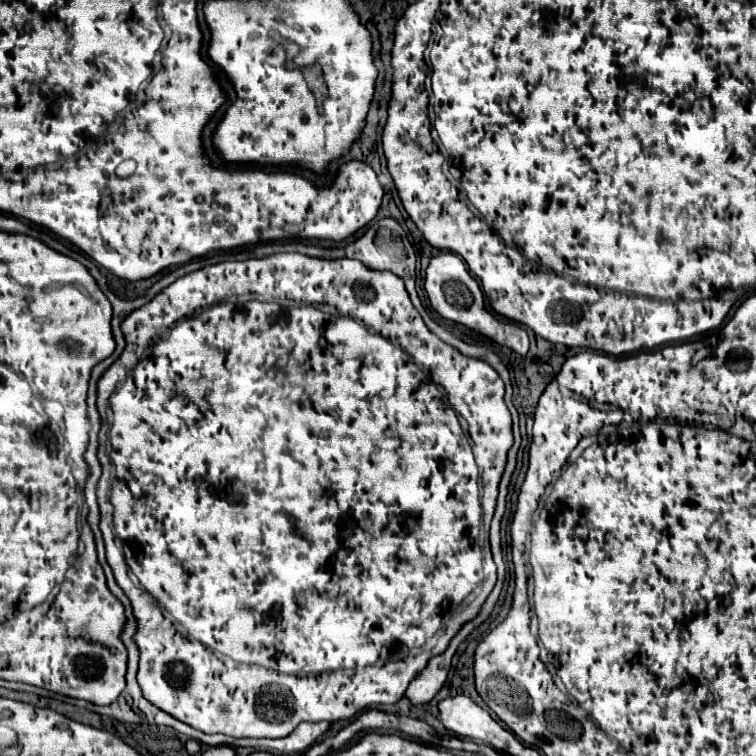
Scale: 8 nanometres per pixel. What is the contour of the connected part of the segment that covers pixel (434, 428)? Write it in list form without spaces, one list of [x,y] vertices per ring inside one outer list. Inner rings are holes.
[[[275,253],[275,255],[267,255],[267,257],[261,257],[261,259],[245,259],[245,261],[225,261],[225,263],[217,263],[217,265],[207,265],[207,267],[203,267],[203,269],[199,269],[199,271],[193,271],[193,273],[187,273],[187,275],[183,275],[183,277],[179,277],[179,279],[177,279],[177,281],[175,281],[175,283],[171,283],[171,285],[169,285],[169,287],[165,287],[165,289],[163,289],[163,291],[161,291],[161,293],[157,293],[157,295],[155,295],[155,297],[153,297],[153,299],[151,299],[151,301],[149,301],[149,303],[147,303],[147,305],[143,305],[143,307],[139,307],[139,309],[135,309],[135,311],[133,311],[133,313],[131,313],[131,315],[127,315],[127,321],[123,321],[123,335],[125,335],[125,341],[127,341],[127,345],[125,345],[125,351],[123,351],[123,353],[121,353],[121,357],[119,357],[119,359],[117,359],[117,361],[115,361],[115,363],[113,363],[113,365],[111,365],[111,367],[109,367],[109,369],[107,369],[107,371],[105,371],[105,373],[103,373],[103,375],[101,375],[101,379],[99,379],[99,381],[97,381],[97,409],[99,409],[99,415],[100,415],[100,416],[101,416],[101,417],[103,417],[103,424],[102,424],[102,427],[101,427],[101,430],[100,430],[100,431],[99,431],[99,449],[98,449],[98,451],[97,451],[97,453],[99,453],[99,455],[97,455],[97,459],[99,459],[99,463],[101,463],[101,469],[103,469],[103,473],[101,473],[101,479],[99,479],[99,483],[97,483],[97,501],[99,501],[99,511],[101,511],[101,521],[99,521],[99,529],[101,529],[101,533],[103,533],[103,541],[105,541],[105,555],[107,555],[107,563],[109,563],[109,567],[111,567],[111,569],[113,569],[113,577],[115,577],[115,581],[117,581],[117,585],[119,585],[119,587],[121,587],[121,589],[123,589],[123,591],[125,591],[125,595],[127,595],[127,597],[129,597],[129,601],[131,601],[131,607],[133,607],[133,615],[135,615],[135,619],[137,619],[137,631],[135,631],[135,635],[133,635],[133,641],[135,641],[135,645],[137,645],[137,649],[139,649],[139,671],[137,671],[137,681],[139,681],[139,687],[141,687],[141,689],[143,689],[143,697],[147,697],[147,701],[151,701],[151,703],[153,703],[153,705],[155,705],[155,707],[159,707],[159,709],[163,709],[163,711],[165,711],[165,713],[169,713],[169,715],[171,715],[171,717],[175,717],[175,719],[179,719],[179,721],[183,721],[183,723],[187,723],[187,725],[191,725],[191,727],[195,727],[195,729],[199,729],[199,731],[203,731],[203,733],[223,733],[223,735],[231,735],[231,737],[267,737],[267,739],[279,739],[279,737],[287,737],[287,735],[291,735],[291,733],[293,733],[293,731],[295,731],[295,727],[297,727],[297,725],[299,725],[299,723],[303,723],[303,721],[313,721],[313,723],[315,723],[315,721],[329,721],[329,723],[333,723],[333,721],[339,721],[339,719],[351,719],[351,717],[353,717],[353,715],[355,715],[355,713],[359,713],[359,711],[361,711],[361,709],[365,709],[365,707],[369,707],[369,705],[393,705],[393,703],[397,703],[397,701],[399,701],[399,699],[401,699],[401,697],[403,697],[403,695],[405,695],[405,691],[407,691],[407,687],[409,687],[409,683],[411,683],[411,681],[413,681],[413,679],[415,679],[415,677],[417,677],[417,675],[419,675],[419,673],[421,673],[421,671],[423,671],[423,669],[425,669],[425,667],[427,667],[427,661],[429,661],[429,659],[431,659],[431,657],[435,657],[435,655],[439,655],[439,653],[443,653],[443,651],[445,651],[445,649],[447,649],[447,645],[449,645],[449,641],[451,641],[451,637],[455,637],[455,633],[457,633],[457,631],[459,631],[459,629],[461,629],[461,627],[463,627],[463,625],[465,625],[465,623],[467,623],[467,621],[471,621],[471,619],[475,619],[475,617],[477,617],[477,615],[479,615],[479,611],[481,611],[481,607],[483,607],[483,601],[486,601],[486,599],[487,599],[487,597],[488,597],[488,595],[489,595],[489,594],[490,594],[490,592],[491,592],[491,591],[492,591],[492,589],[493,589],[493,588],[494,588],[494,585],[495,585],[495,582],[496,582],[496,580],[497,580],[497,574],[496,574],[496,573],[497,573],[497,572],[496,572],[496,571],[497,571],[497,568],[496,568],[496,565],[495,565],[495,563],[494,563],[494,561],[493,561],[493,557],[492,557],[492,553],[491,553],[491,549],[490,549],[490,544],[489,544],[489,539],[488,539],[488,537],[489,537],[489,530],[490,530],[490,523],[491,523],[491,520],[492,520],[492,517],[493,517],[493,515],[494,515],[494,512],[495,512],[495,508],[496,508],[496,503],[497,503],[497,497],[498,497],[498,493],[499,493],[499,490],[498,490],[498,486],[499,486],[499,483],[500,483],[500,481],[501,481],[501,477],[503,477],[503,471],[505,471],[505,465],[507,465],[507,451],[509,451],[509,449],[511,449],[511,445],[513,445],[513,429],[511,429],[511,413],[509,413],[509,409],[507,409],[507,405],[505,405],[505,401],[503,401],[503,395],[505,395],[505,385],[503,385],[503,381],[501,381],[501,377],[499,377],[499,375],[497,375],[497,371],[495,371],[495,369],[493,369],[493,367],[491,367],[491,365],[489,365],[489,363],[485,363],[485,361],[481,361],[481,359],[475,359],[475,357],[467,357],[467,355],[463,355],[463,353],[461,353],[461,351],[459,351],[459,349],[455,349],[455,347],[453,347],[453,345],[447,345],[447,343],[445,343],[445,341],[441,341],[441,339],[439,339],[439,337],[437,337],[437,335],[433,335],[433,333],[431,333],[431,331],[429,331],[429,329],[427,329],[427,325],[425,325],[425,323],[423,323],[423,319],[421,319],[421,315],[419,315],[419,313],[417,313],[417,311],[415,311],[415,309],[413,309],[413,305],[411,305],[411,299],[409,299],[409,293],[407,293],[407,291],[405,291],[405,285],[403,285],[403,279],[399,279],[399,277],[397,277],[397,275],[395,275],[395,273],[391,273],[391,271],[373,271],[373,269],[369,269],[369,267],[367,267],[367,265],[363,265],[363,263],[361,263],[361,261],[357,261],[357,259],[347,259],[347,257],[343,257],[343,259],[317,259],[317,257],[307,257],[307,255],[301,255],[301,253]],[[245,297],[257,297],[257,299],[259,299],[259,301],[231,301],[231,299],[245,299]],[[433,377],[439,377],[439,385],[437,385],[437,383],[435,383],[435,381],[433,381]],[[107,399],[109,399],[109,405],[111,405],[111,411],[113,411],[113,423],[111,423],[111,429],[110,429],[110,424],[108,424],[108,422],[107,422],[107,419],[105,419],[105,411],[107,411]],[[455,413],[459,413],[459,415],[463,415],[463,417],[465,417],[465,421],[467,421],[467,423],[469,423],[469,435],[471,435],[471,439],[473,439],[473,443],[475,443],[475,445],[473,445],[473,453],[475,453],[475,459],[477,459],[477,463],[479,463],[479,467],[481,467],[481,471],[483,471],[483,473],[482,473],[482,485],[483,485],[483,493],[484,493],[484,495],[483,495],[483,498],[481,498],[481,497],[480,497],[480,491],[479,491],[479,485],[477,485],[477,481],[479,481],[479,480],[480,480],[480,478],[479,478],[479,474],[480,474],[480,473],[479,473],[479,469],[477,469],[477,463],[475,463],[475,459],[473,459],[473,455],[471,455],[471,445],[469,445],[469,442],[471,442],[471,441],[470,441],[470,437],[469,437],[469,435],[468,435],[468,434],[467,434],[467,433],[464,433],[464,431],[463,431],[463,429],[461,429],[461,423],[459,423],[459,419],[457,419],[457,417],[455,417]],[[108,436],[109,436],[109,443],[111,443],[111,453],[109,453],[109,451],[105,451],[105,443],[107,443],[107,441],[108,441]],[[125,561],[127,561],[127,565],[129,565],[129,569],[131,569],[131,573],[133,573],[133,575],[135,575],[135,577],[137,577],[137,579],[139,579],[139,583],[141,583],[141,585],[143,585],[143,589],[145,589],[145,591],[147,591],[147,593],[149,593],[149,595],[145,595],[145,593],[143,593],[143,589],[139,589],[139,587],[135,587],[135,585],[133,585],[133,583],[131,583],[131,579],[129,579],[129,575],[127,575],[127,567],[125,567]],[[479,583],[481,583],[481,587],[480,587],[480,588],[479,588],[479,591],[477,591],[477,595],[475,595],[475,597],[473,597],[473,595],[471,595],[471,597],[469,597],[469,599],[467,599],[467,601],[463,601],[463,599],[465,599],[465,597],[467,597],[467,595],[469,595],[469,593],[471,593],[471,589],[475,589],[475,587],[477,587],[477,585],[479,585]],[[433,635],[435,635],[435,645],[431,645],[431,647],[427,647],[427,649],[423,649],[423,647],[425,647],[425,643],[427,643],[427,641],[429,641],[429,639],[431,639],[431,637],[433,637]]]

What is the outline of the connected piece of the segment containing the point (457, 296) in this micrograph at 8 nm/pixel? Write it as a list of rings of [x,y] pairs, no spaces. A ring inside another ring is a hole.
[[[439,253],[435,257],[431,257],[429,267],[425,271],[425,291],[429,295],[429,301],[433,305],[433,309],[445,317],[451,319],[455,323],[461,323],[489,339],[493,339],[499,345],[505,345],[509,349],[513,349],[519,355],[527,355],[529,351],[529,335],[523,327],[513,325],[513,323],[503,323],[497,317],[493,317],[485,305],[483,305],[483,295],[479,289],[479,283],[471,277],[471,273],[467,271],[465,263],[453,255],[453,253]]]

